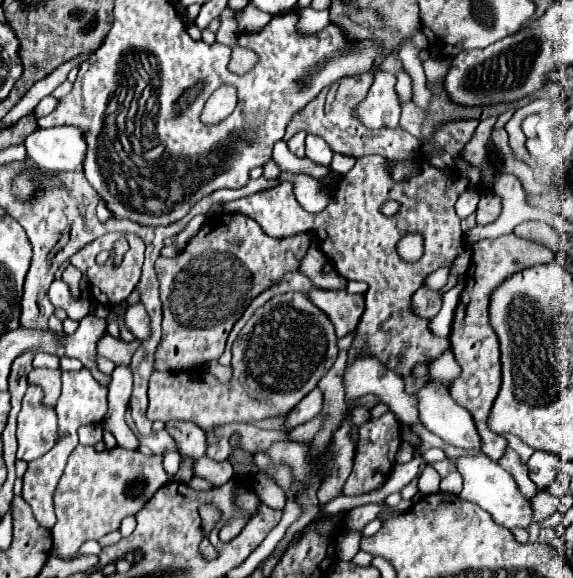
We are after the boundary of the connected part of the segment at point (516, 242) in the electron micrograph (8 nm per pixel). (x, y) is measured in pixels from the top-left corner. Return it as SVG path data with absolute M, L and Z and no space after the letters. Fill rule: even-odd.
M514 233L496 237L496 239L482 239L478 243L474 243L472 247L472 263L470 269L466 273L466 289L460 295L460 303L456 307L456 315L454 315L454 325L452 325L452 333L450 333L450 341L452 341L452 351L456 355L456 361L462 367L460 377L452 383L450 387L450 395L452 399L466 407L474 421L476 427L480 429L480 437L484 441L482 445L482 453L486 453L492 461L500 459L500 455L504 455L506 449L506 439L498 433L494 433L492 429L488 429L488 415L492 409L492 403L500 391L500 375L502 375L502 367L500 367L500 345L498 345L498 337L496 331L490 325L490 297L492 293L514 273L524 271L526 267L538 265L538 263L550 263L554 259L554 253L534 241L526 241L516 237Z

